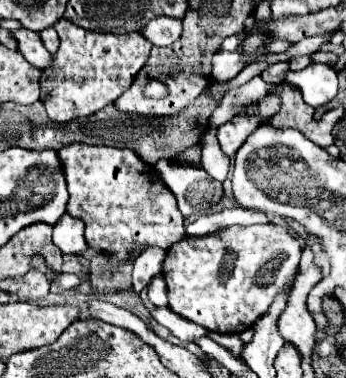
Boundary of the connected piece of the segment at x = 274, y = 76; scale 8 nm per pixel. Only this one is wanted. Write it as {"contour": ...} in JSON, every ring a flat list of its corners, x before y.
{"contour":[[281,61,281,63,275,63,275,65,269,65,269,69,265,69,265,71,261,73,261,79,263,79,265,83,271,83,271,85,277,85,277,83,281,83,281,81,285,79,287,71,289,71,289,65]]}

